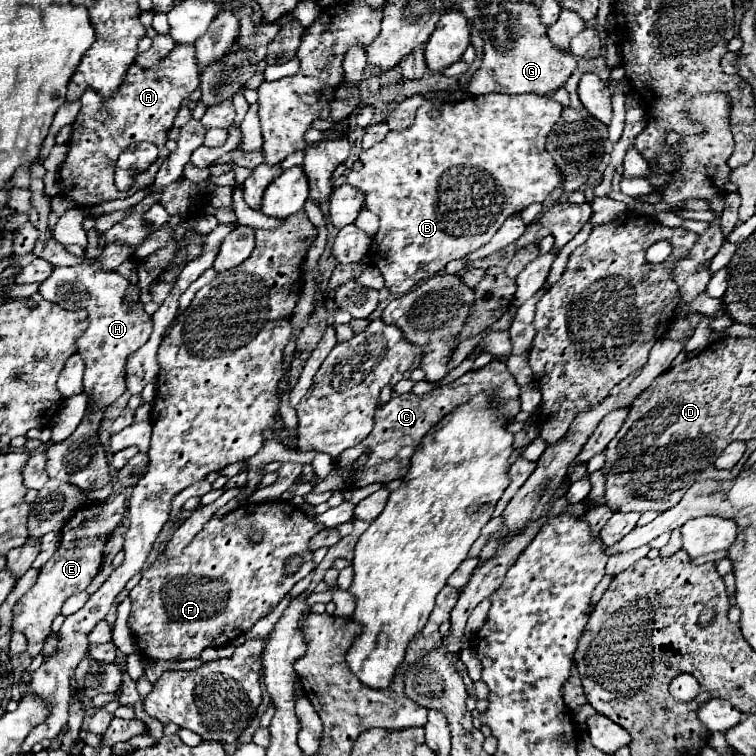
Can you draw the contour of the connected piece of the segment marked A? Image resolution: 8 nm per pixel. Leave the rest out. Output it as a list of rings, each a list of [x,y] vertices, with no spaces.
[[[178,44],[166,58],[154,64],[154,68],[140,68],[136,64],[130,66],[126,80],[114,98],[106,100],[100,94],[94,94],[94,90],[86,90],[86,94],[80,98],[82,108],[78,120],[72,126],[76,134],[72,134],[72,140],[68,142],[68,156],[60,168],[62,196],[72,198],[78,206],[84,208],[132,196],[136,192],[134,188],[120,192],[114,184],[114,164],[118,156],[130,144],[148,140],[162,150],[162,156],[156,162],[158,172],[162,160],[166,158],[164,154],[168,154],[168,130],[172,128],[182,100],[186,100],[198,88],[198,84],[200,72],[194,56],[194,44]]]

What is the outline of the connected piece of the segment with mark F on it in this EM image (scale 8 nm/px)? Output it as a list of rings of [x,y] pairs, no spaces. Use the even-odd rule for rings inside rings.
[[[242,504],[222,518],[210,518],[180,556],[168,560],[160,554],[128,594],[132,602],[128,626],[142,658],[150,662],[196,660],[202,650],[228,646],[230,640],[248,632],[280,604],[296,582],[314,570],[308,542],[322,528],[324,524],[314,522],[290,504]],[[282,508],[288,508],[284,526]],[[252,530],[264,532],[264,540],[250,544],[248,534]],[[294,554],[304,556],[304,564],[294,576],[286,576],[282,574],[286,560]]]

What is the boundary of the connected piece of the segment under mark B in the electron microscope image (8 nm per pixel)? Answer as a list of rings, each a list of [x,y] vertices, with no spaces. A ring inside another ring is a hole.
[[[484,94],[460,102],[426,100],[418,108],[412,128],[388,132],[382,142],[360,152],[364,168],[350,172],[346,182],[366,194],[366,208],[380,218],[380,228],[368,256],[370,264],[382,272],[392,294],[412,290],[450,260],[478,250],[498,232],[508,216],[522,212],[534,202],[544,202],[562,184],[560,170],[546,152],[546,136],[558,122],[560,112],[562,106],[554,98],[536,94]],[[430,110],[440,110],[440,116],[430,118]]]

